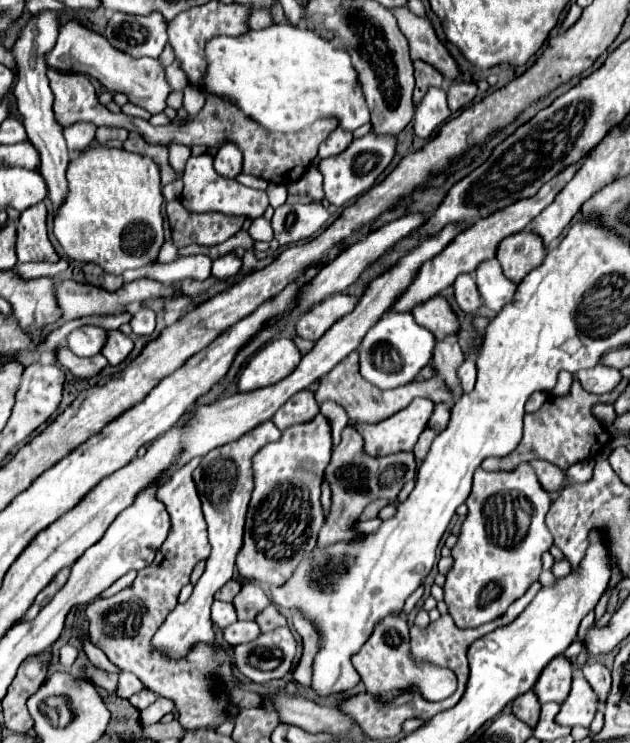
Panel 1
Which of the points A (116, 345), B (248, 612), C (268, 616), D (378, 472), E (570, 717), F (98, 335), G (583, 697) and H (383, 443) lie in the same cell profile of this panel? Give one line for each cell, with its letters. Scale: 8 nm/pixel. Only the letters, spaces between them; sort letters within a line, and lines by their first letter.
A
B
C
D
E G
F
H

